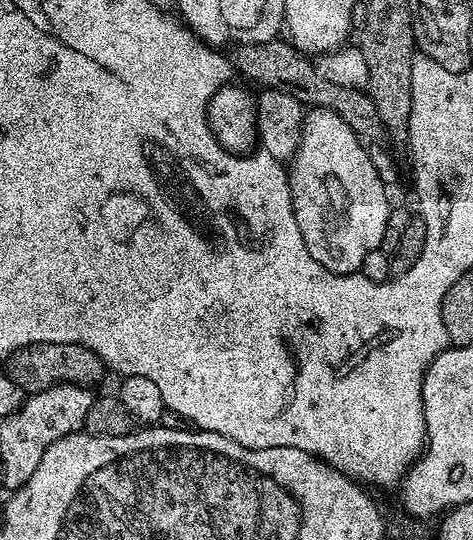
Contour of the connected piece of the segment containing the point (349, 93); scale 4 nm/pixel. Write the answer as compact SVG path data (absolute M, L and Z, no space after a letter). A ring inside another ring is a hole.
M277 38L267 43L240 43L229 48L228 58L239 76L255 79L262 83L258 85L263 88L280 89L299 99L307 108L323 107L336 113L363 140L374 141L383 134L380 113L376 113L376 105L372 105L369 93L360 89L344 89L344 85L335 85L320 77L317 66L305 54L290 41L282 42L281 38Z

